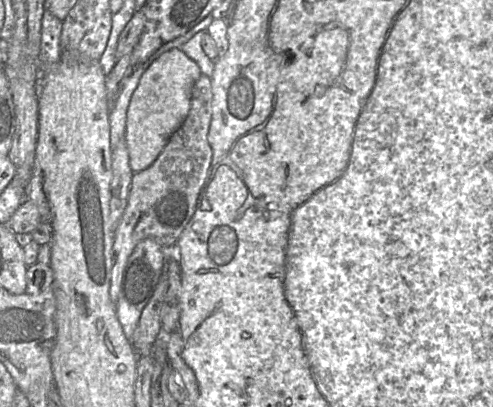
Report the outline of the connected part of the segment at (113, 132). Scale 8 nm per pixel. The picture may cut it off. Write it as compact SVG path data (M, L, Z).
M156 52L151 55L144 63L134 69L132 74L125 79L125 84L121 89L111 111L109 114L110 122L110 147L111 147L111 165L112 165L112 151L116 148L118 143L125 141L126 134L126 119L127 111L130 104L131 97L134 93L134 88L142 75L146 71L149 63L154 59Z

